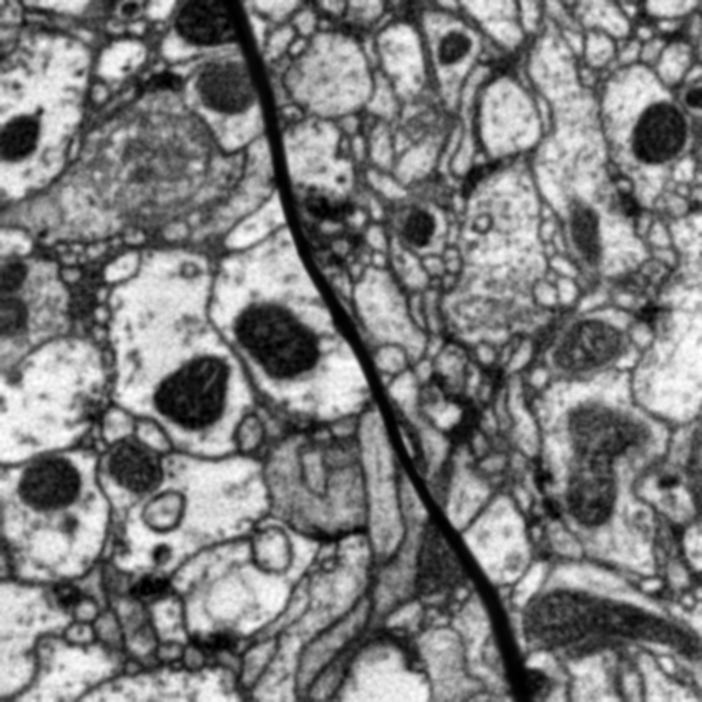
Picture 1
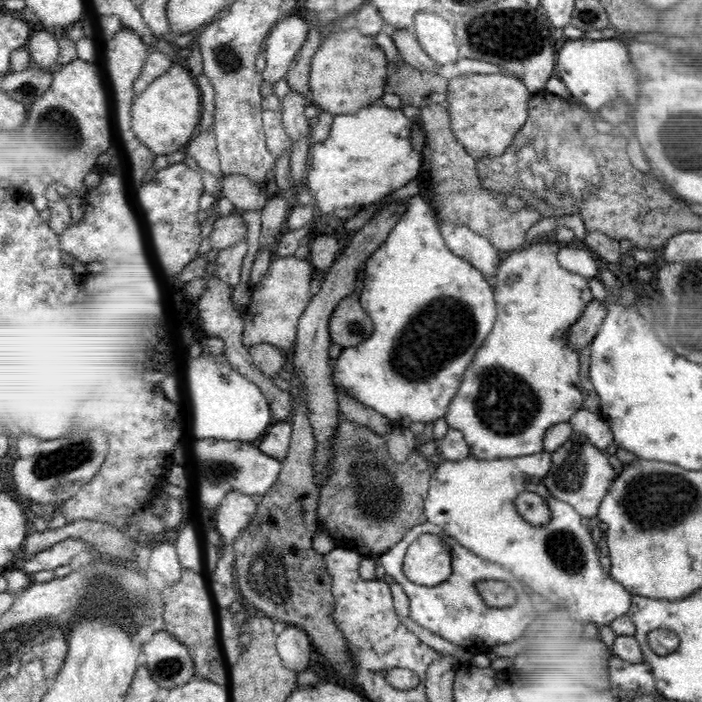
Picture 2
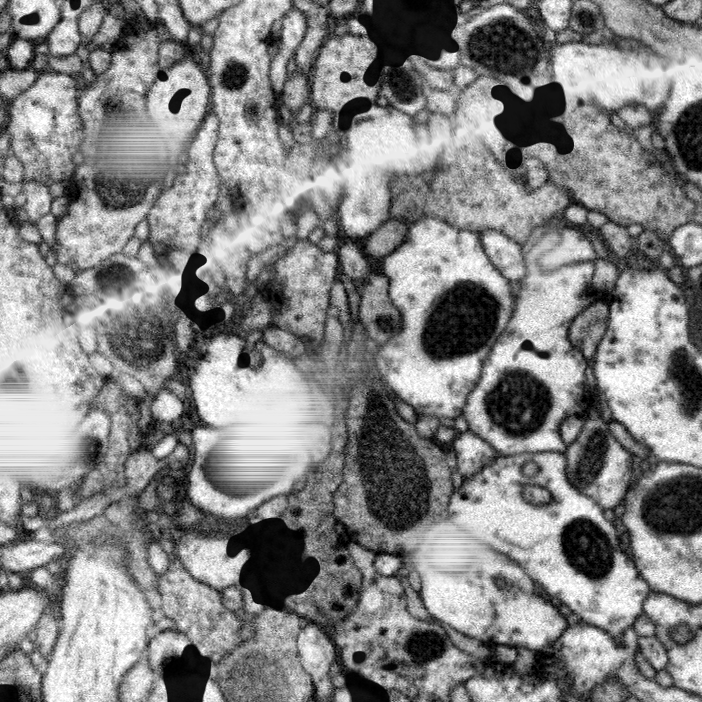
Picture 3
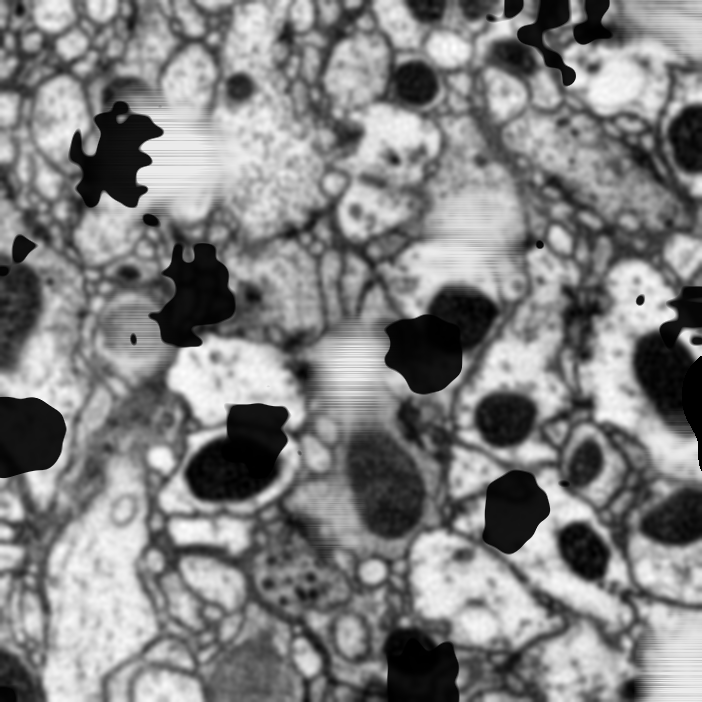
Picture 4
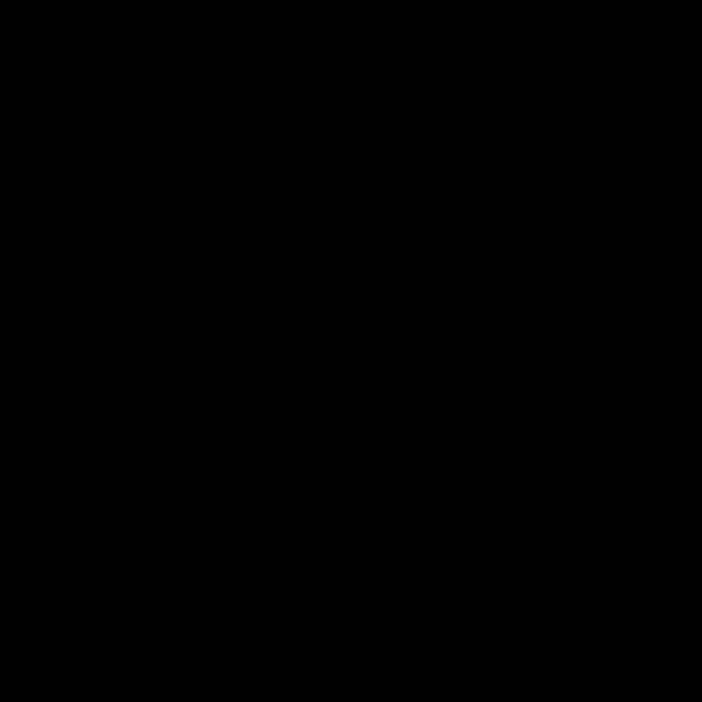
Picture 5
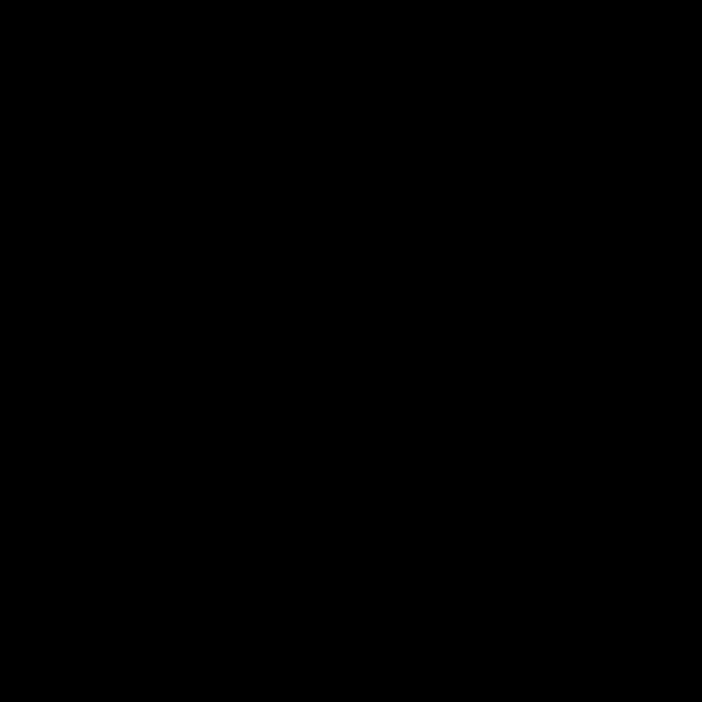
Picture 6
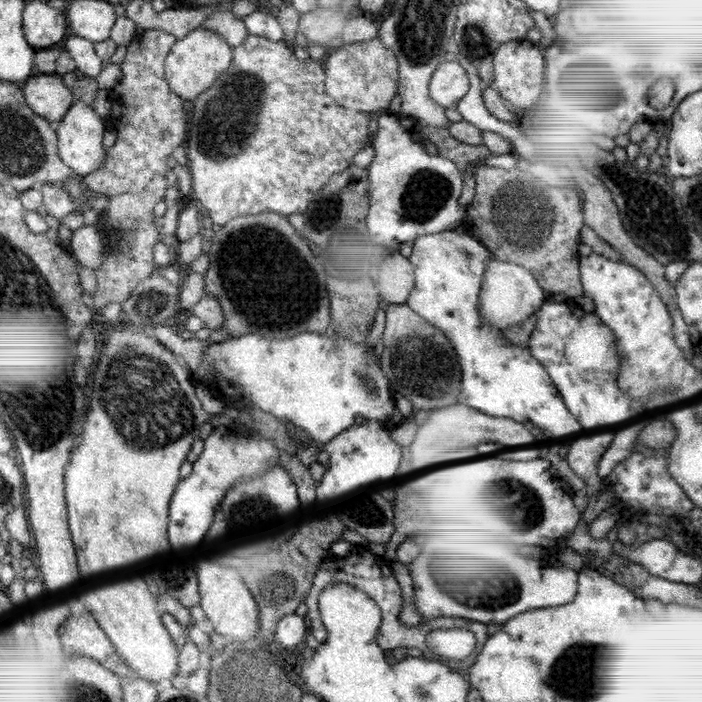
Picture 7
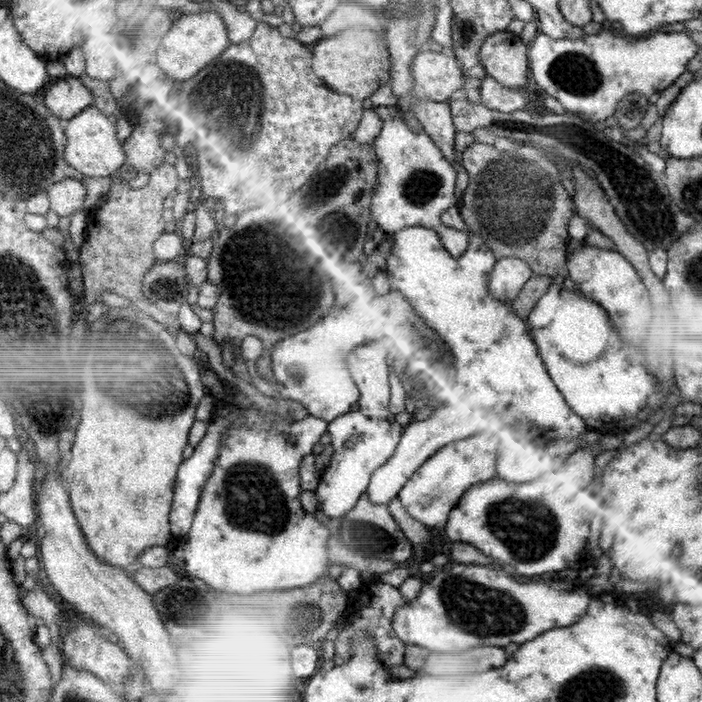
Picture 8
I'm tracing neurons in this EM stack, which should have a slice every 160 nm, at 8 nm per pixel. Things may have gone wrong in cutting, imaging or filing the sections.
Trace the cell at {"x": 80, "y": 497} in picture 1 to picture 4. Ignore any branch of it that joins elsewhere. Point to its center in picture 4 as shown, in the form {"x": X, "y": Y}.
{"x": 682, "y": 543}

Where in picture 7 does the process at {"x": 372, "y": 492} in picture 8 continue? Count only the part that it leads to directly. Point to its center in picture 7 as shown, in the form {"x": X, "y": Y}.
{"x": 457, "y": 426}

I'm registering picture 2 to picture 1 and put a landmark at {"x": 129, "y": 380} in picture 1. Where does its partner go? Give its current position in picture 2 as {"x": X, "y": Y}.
{"x": 576, "y": 384}

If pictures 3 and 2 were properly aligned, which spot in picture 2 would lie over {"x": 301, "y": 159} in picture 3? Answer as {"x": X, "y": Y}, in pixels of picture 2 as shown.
{"x": 299, "y": 155}

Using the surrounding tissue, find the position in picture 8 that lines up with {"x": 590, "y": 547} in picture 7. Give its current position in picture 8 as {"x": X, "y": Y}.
{"x": 603, "y": 570}

